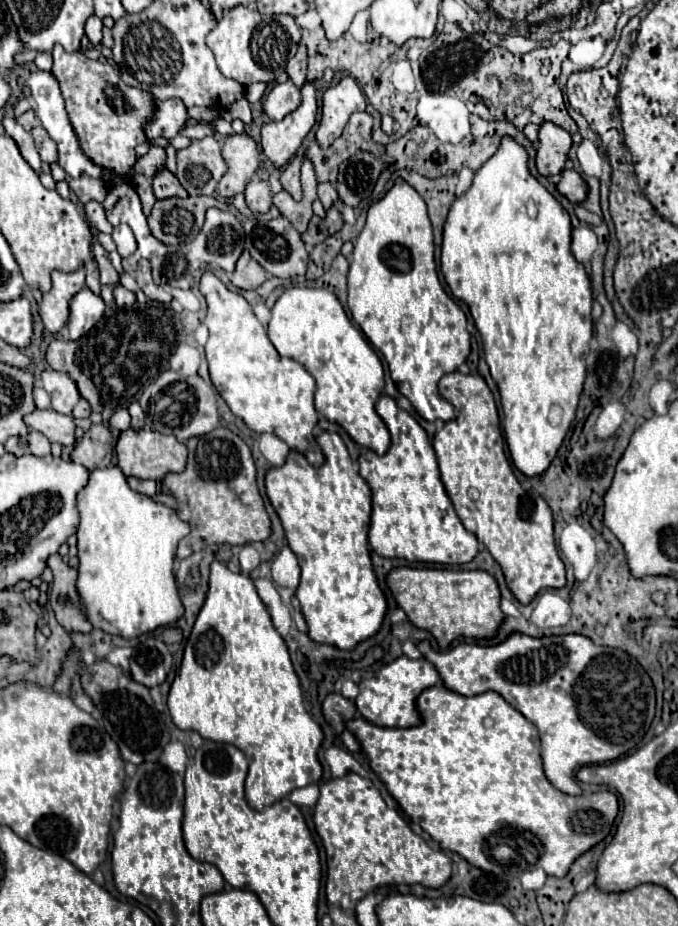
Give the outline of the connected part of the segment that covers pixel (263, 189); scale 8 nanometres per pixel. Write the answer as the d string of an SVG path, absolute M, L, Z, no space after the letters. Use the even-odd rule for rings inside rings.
M253 178L245 188L245 198L253 214L265 214L271 206L271 188L267 182Z

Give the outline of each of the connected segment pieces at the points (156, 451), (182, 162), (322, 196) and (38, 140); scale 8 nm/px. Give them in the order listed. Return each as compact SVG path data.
M149 428L123 430L117 438L115 452L117 452L117 460L119 460L117 464L125 476L137 476L137 478L149 478L149 480L161 480L167 472L181 472L185 468L185 460L187 460L185 444L177 442L177 438L173 438L169 434L157 434Z
M213 136L193 140L189 148L177 152L177 180L189 196L213 194L217 182L227 172L221 146Z
M321 182L319 184L319 200L323 202L325 210L329 210L333 206L333 202L337 200L337 190L331 182Z
M35 126L35 128L31 130L31 134L33 134L35 148L37 148L41 160L47 162L47 164L49 164L49 162L57 162L57 148L55 148L55 142L49 138L49 134L47 134L41 126Z

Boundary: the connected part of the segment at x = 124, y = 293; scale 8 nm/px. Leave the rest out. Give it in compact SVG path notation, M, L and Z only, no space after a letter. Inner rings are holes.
M120 283L115 286L113 294L115 294L115 302L117 302L117 306L131 306L131 304L137 300L137 298L135 298L135 292L123 288Z

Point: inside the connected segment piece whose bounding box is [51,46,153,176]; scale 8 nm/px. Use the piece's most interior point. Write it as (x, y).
(107, 115)

